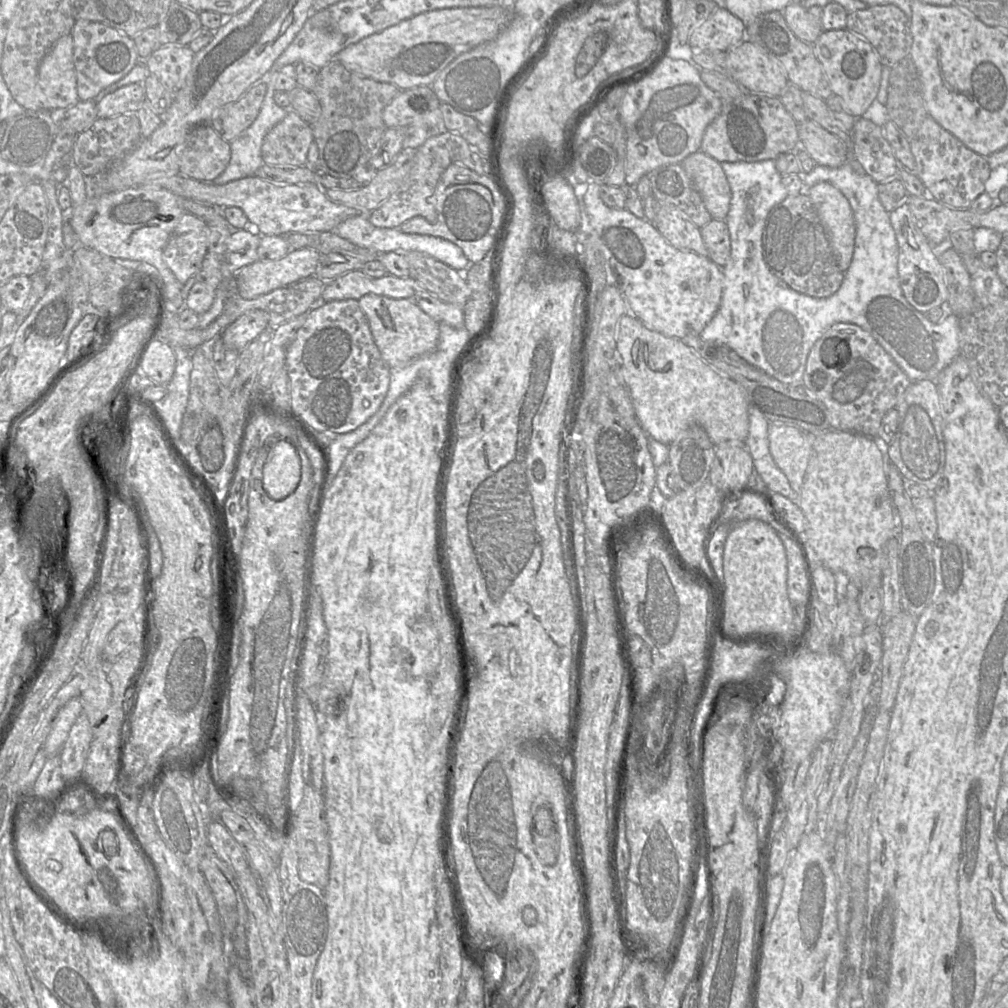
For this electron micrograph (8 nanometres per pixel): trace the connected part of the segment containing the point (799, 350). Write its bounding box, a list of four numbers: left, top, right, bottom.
[699,158,960,384]

